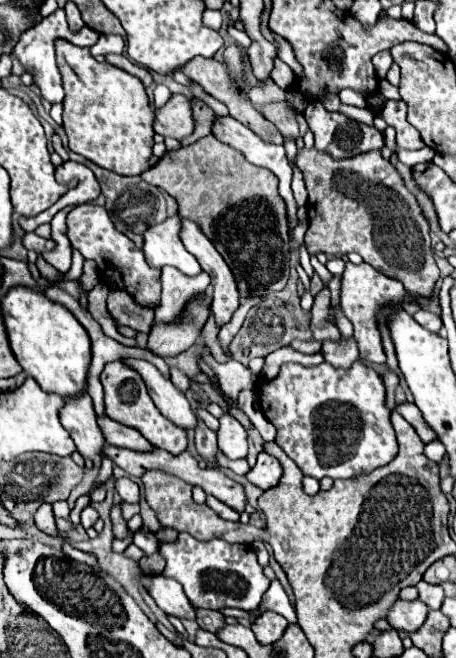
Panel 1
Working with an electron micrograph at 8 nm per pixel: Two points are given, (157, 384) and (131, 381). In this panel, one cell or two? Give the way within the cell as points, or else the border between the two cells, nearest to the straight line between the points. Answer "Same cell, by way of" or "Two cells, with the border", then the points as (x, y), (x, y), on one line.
Two cells, with the border (125, 359), (125, 363), (128, 363), (129, 367), (137, 370), (144, 379), (148, 394), (152, 397), (156, 408), (162, 413), (162, 416), (172, 421)

